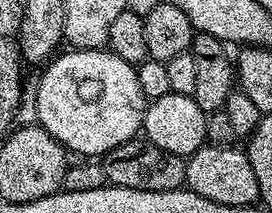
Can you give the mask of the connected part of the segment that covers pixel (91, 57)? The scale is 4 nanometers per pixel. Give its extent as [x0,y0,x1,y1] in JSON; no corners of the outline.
[35,48,146,156]

